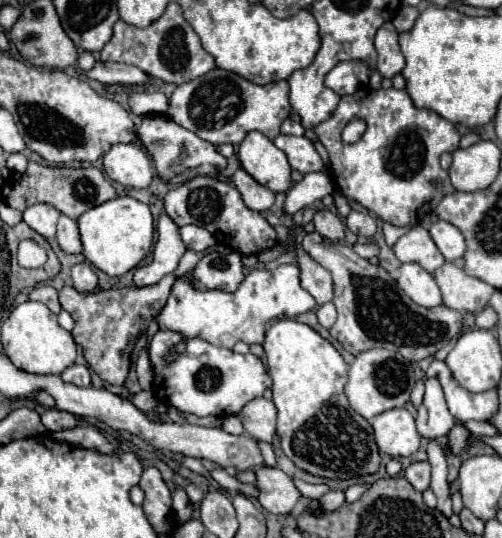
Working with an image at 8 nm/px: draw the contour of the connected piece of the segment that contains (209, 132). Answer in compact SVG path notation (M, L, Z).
M215 68L187 84L177 86L169 98L167 112L173 122L195 132L199 138L211 144L229 142L233 146L237 146L251 130L259 130L271 140L277 138L281 122L289 114L289 84L285 80L259 86L223 68Z

